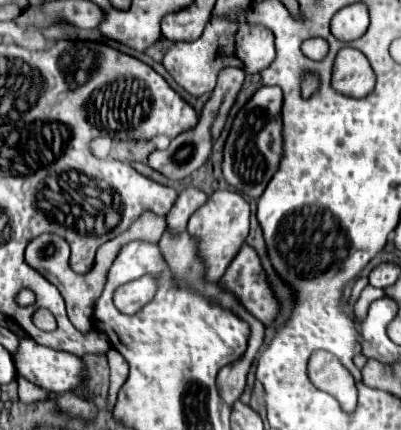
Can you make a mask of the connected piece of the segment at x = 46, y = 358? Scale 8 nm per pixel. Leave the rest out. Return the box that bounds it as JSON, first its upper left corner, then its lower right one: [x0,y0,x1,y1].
[16,339,86,393]

